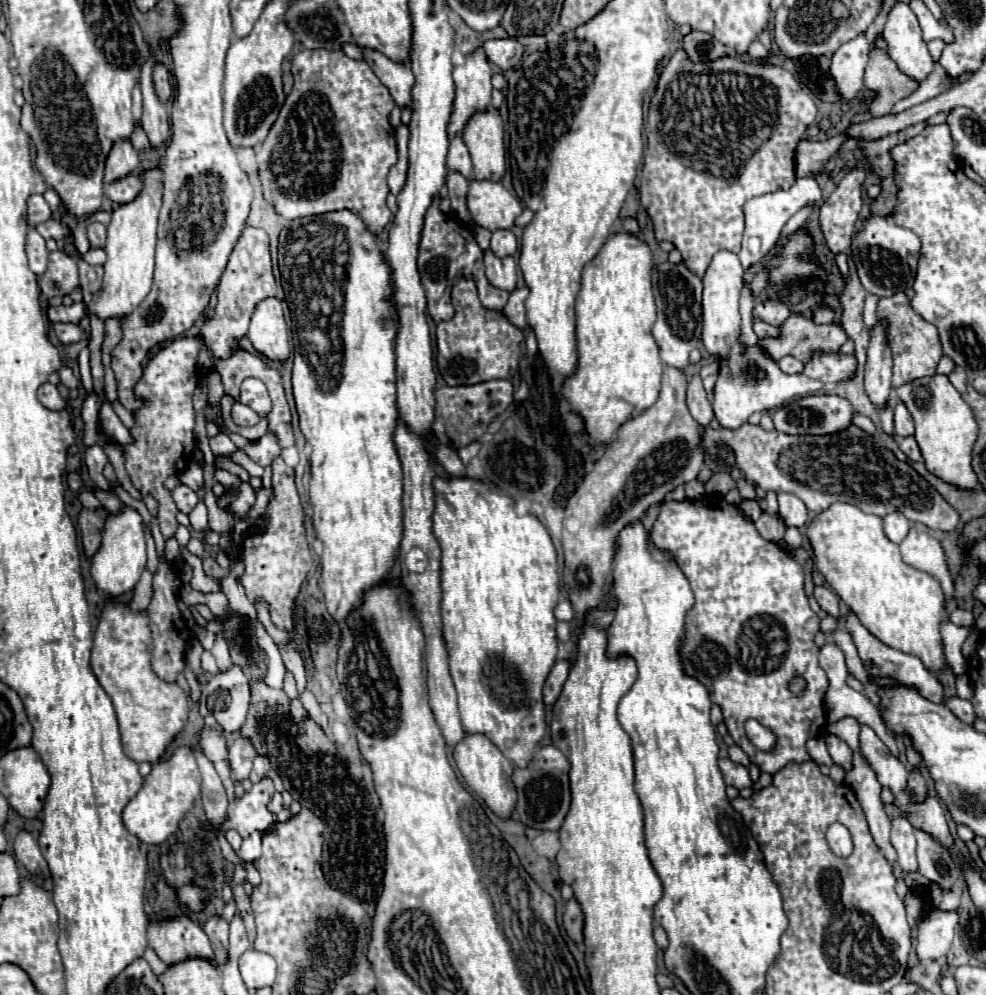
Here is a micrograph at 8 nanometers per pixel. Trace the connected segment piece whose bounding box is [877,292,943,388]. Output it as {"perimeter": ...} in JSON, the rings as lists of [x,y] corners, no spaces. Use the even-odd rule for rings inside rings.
{"perimeter":[[[897,292],[889,298],[881,298],[877,304],[877,318],[889,318],[887,338],[893,352],[893,386],[899,388],[917,378],[933,376],[937,362],[943,356],[943,348],[941,348],[941,340],[939,340],[939,332],[935,324],[923,320],[911,308],[911,302],[903,292]]]}

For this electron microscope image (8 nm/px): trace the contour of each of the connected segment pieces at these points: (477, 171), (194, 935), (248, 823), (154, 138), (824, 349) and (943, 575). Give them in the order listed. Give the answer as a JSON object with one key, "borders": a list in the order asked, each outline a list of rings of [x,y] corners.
{"borders":[[[[499,112],[475,114],[463,130],[463,142],[473,162],[473,180],[499,182],[505,174],[503,122]]],[[[189,918],[167,920],[159,924],[147,926],[149,946],[157,952],[157,956],[167,964],[179,964],[191,958],[203,958],[215,964],[215,954],[209,944],[207,934]]],[[[263,778],[261,782],[253,784],[251,792],[243,794],[243,798],[237,798],[233,804],[229,804],[223,830],[235,828],[241,838],[247,838],[249,834],[263,832],[267,826],[277,822],[277,816],[267,808],[273,794],[275,786],[269,778]]],[[[153,54],[145,60],[141,66],[141,92],[143,92],[143,116],[141,116],[141,126],[149,136],[151,146],[163,144],[171,132],[169,132],[169,118],[167,118],[167,108],[155,94],[153,86],[153,66],[155,58]]],[[[797,314],[789,316],[779,330],[779,336],[759,340],[763,352],[775,362],[779,362],[785,354],[791,354],[807,364],[815,354],[839,352],[839,348],[847,342],[841,326],[817,326],[809,318]]],[[[913,528],[907,534],[907,538],[901,542],[901,556],[903,556],[905,564],[935,576],[943,584],[945,592],[951,596],[953,580],[947,570],[947,560],[945,560],[945,552],[941,548],[941,542],[935,536]]]]}

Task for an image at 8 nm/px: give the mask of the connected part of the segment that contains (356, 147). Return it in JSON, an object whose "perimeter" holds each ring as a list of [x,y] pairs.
{"perimeter":[[[303,50],[291,60],[291,72],[295,78],[293,90],[265,142],[255,150],[265,200],[285,220],[349,208],[367,222],[369,230],[381,234],[391,220],[385,202],[389,194],[387,174],[397,162],[395,128],[389,124],[389,112],[395,102],[389,90],[379,82],[367,62],[351,60],[343,52],[329,54],[327,50]]]}

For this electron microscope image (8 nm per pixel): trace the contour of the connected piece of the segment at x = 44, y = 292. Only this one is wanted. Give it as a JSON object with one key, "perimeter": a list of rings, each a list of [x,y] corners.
{"perimeter":[[[63,250],[49,252],[49,264],[45,274],[39,278],[41,298],[49,300],[53,296],[65,296],[79,284],[77,260],[67,256]]]}

